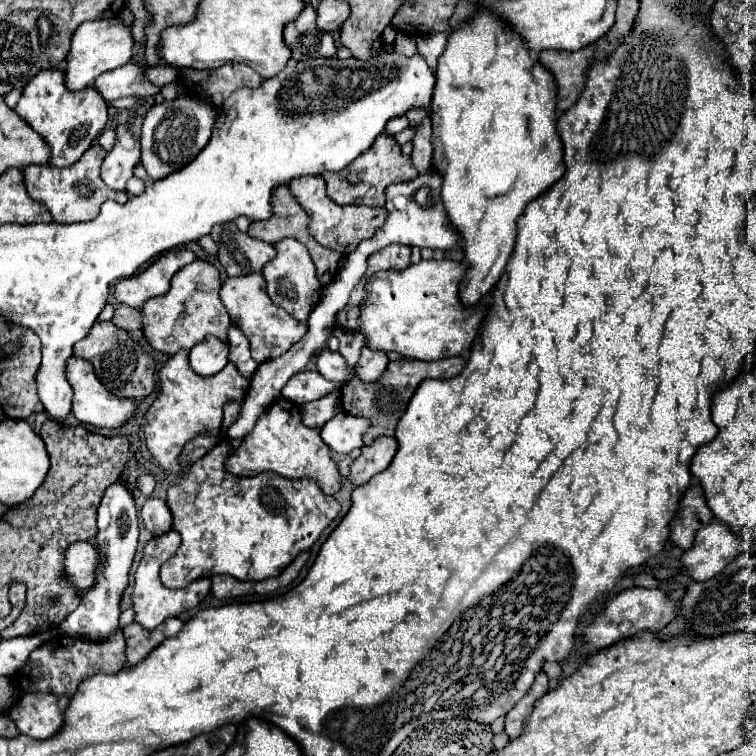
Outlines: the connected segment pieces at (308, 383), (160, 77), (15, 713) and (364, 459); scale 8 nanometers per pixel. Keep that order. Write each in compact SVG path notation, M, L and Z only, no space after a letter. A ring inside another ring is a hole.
M300 371L292 375L292 379L282 389L282 395L298 405L322 399L334 391L338 391L340 385L334 381L324 379L318 371Z
M160 65L160 67L148 67L146 69L146 77L148 81L156 83L156 85L166 85L166 83L174 83L180 77L178 67L168 67L168 65Z
M24 693L13 704L9 716L20 733L32 739L48 739L62 725L62 713L68 705L64 695L54 693Z
M378 437L370 447L362 447L362 455L354 461L350 471L352 485L358 487L376 473L384 471L392 463L396 451L398 441L394 437Z

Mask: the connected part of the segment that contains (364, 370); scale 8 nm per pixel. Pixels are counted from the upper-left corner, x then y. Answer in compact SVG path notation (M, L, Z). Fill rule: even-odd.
M364 347L360 353L360 361L354 367L354 373L368 383L368 381L376 381L384 373L386 365L388 365L388 357L382 351L372 351Z

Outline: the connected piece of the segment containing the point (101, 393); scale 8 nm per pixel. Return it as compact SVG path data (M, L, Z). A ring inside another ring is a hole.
M70 357L66 361L66 379L68 379L68 383L70 383L72 391L74 391L72 413L80 423L116 429L116 427L122 427L134 415L134 411L138 407L138 403L132 403L132 399L118 399L116 395L106 391L104 385L96 379L92 365L88 361L84 361L84 359Z

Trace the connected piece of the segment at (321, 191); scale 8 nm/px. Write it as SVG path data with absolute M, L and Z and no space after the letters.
M308 175L308 177L300 177L300 179L292 179L288 183L288 189L294 195L294 199L302 205L302 209L308 213L310 235L320 245L342 251L344 255L352 253L358 247L360 239L372 237L376 227L380 227L380 223L384 223L384 219L386 219L384 207L366 207L366 205L344 205L342 207L342 205L332 203L332 199L328 199L328 195L326 195L324 179L320 175Z

